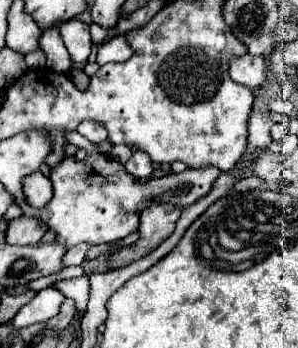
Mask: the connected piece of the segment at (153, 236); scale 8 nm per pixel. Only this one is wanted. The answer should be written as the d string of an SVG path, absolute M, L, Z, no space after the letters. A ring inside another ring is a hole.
M170 203L153 204L150 208L146 208L140 214L140 228L138 228L140 238L132 246L110 254L108 268L112 270L124 268L134 260L144 258L148 252L152 252L156 246L162 244L162 240L166 240L172 234L178 218L180 218L180 208ZM166 208L172 208L172 210L166 210Z

